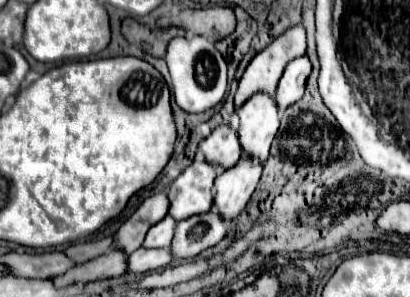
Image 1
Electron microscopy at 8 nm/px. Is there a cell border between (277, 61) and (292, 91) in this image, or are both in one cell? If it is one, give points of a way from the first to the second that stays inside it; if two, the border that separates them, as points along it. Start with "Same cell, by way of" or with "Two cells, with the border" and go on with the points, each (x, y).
Two cells, with the border (274, 96), (276, 95), (276, 90), (285, 67), (293, 59), (306, 55)

